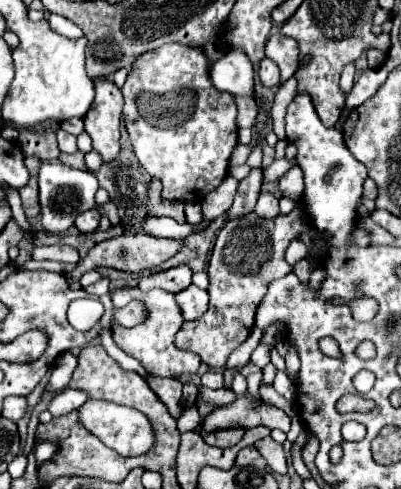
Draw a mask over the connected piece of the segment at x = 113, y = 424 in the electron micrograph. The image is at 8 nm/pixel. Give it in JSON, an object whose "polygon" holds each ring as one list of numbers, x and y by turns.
{"polygon":[[90,399,80,407,82,418,80,421,94,436,100,436,100,440,116,450,122,456,138,456,144,454,152,448,154,444,154,434,152,434,152,426,148,422,148,418,138,412,138,410,114,404,106,400]]}

